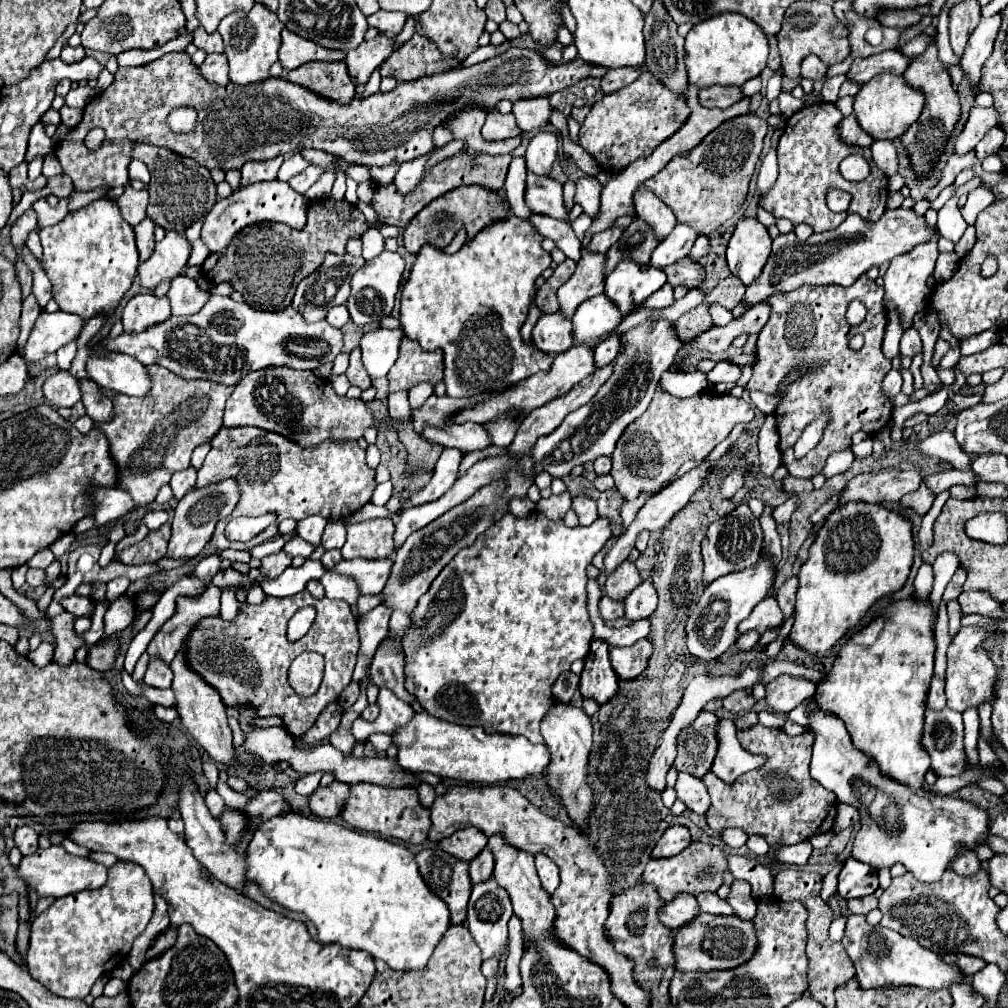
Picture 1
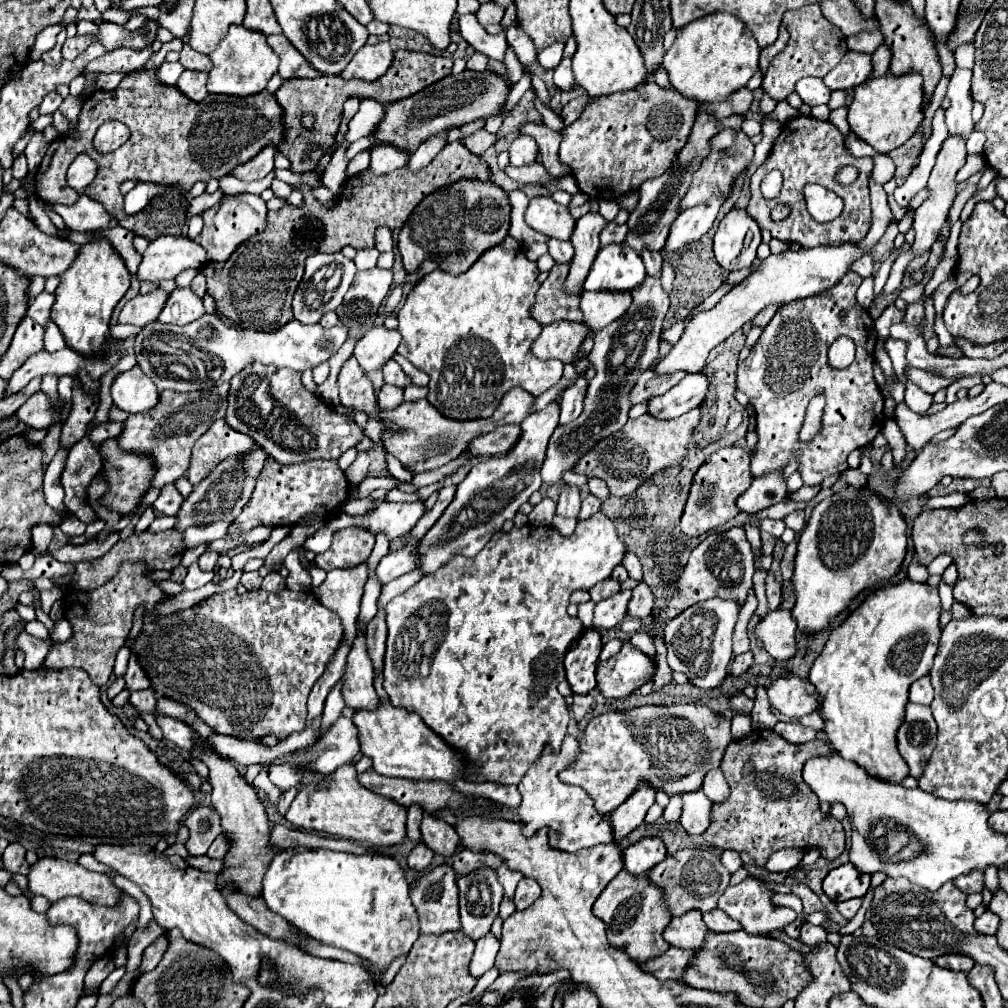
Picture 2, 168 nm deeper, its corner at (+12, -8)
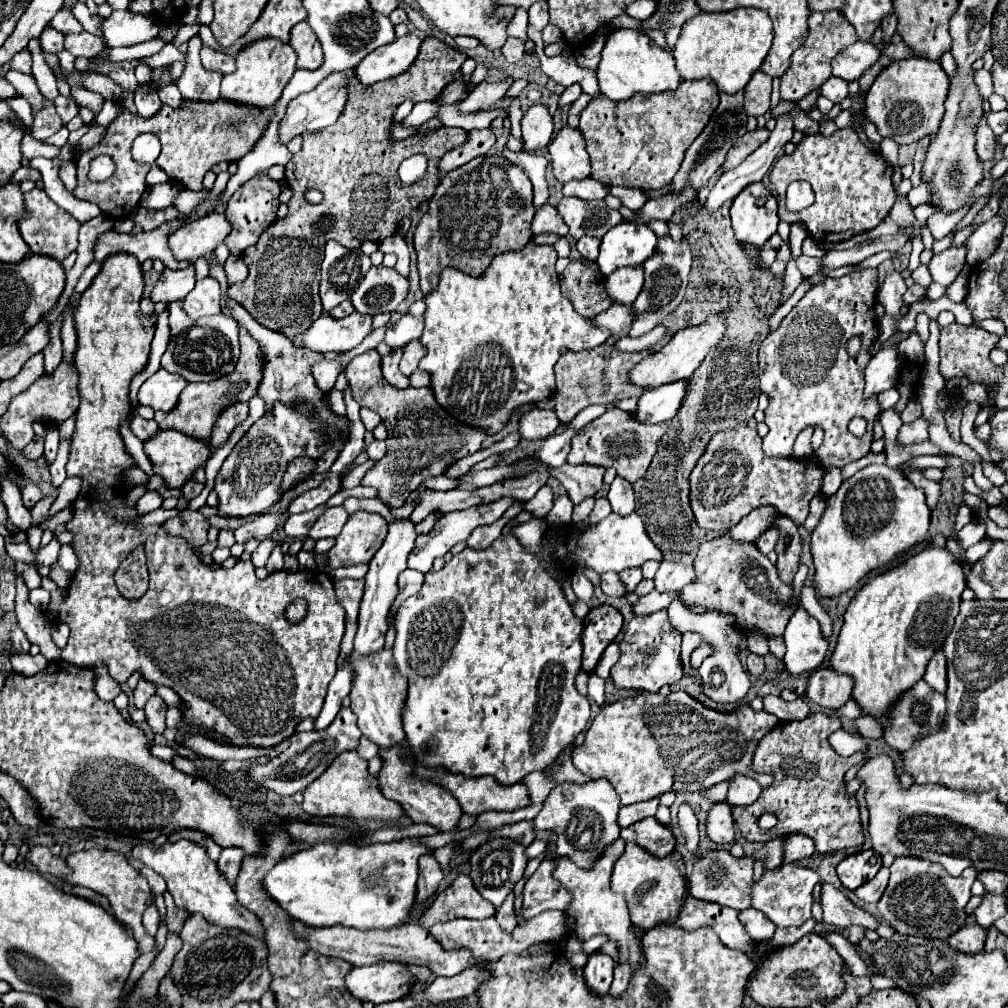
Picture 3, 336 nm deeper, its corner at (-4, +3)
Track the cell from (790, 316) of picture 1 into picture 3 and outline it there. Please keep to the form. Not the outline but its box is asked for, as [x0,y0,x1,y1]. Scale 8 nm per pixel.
[760,269,880,469]

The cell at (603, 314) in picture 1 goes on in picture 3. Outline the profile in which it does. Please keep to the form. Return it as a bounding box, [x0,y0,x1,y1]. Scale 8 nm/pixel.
[606,267,644,305]

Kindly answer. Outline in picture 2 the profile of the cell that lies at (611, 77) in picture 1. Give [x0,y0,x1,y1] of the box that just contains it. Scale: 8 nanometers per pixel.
[562,96,588,128]

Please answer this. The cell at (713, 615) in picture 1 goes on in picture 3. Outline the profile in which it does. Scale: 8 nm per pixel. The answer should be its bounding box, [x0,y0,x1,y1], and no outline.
[668,601,750,703]

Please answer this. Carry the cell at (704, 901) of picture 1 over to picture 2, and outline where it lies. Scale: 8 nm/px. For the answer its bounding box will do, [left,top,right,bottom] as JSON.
[704,908,742,932]

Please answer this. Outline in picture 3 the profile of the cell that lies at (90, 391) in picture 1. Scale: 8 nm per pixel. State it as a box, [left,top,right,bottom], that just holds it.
[130,415,158,441]

